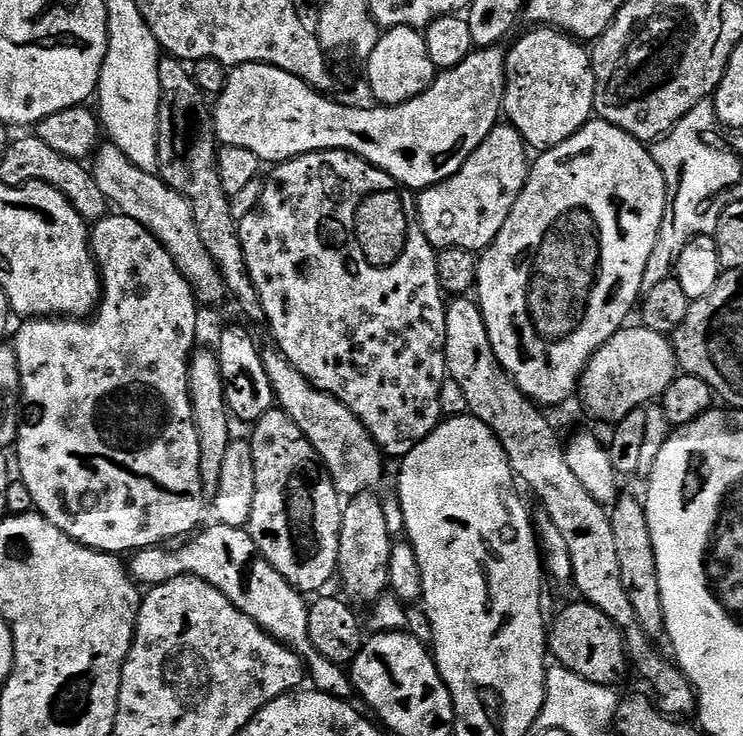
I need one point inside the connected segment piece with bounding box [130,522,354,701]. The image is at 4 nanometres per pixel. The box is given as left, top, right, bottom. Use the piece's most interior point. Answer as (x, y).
(226, 557)

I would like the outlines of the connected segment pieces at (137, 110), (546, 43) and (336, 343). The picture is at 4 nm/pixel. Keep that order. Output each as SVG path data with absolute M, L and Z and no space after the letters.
M112 4L112 12L116 12L116 16L112 16L112 23L108 25L108 53L100 71L98 89L98 119L107 139L116 144L134 166L159 173L159 64L162 49L142 14L136 16L132 8L120 8L120 4Z
M536 26L528 32L516 45L506 52L506 79L502 84L502 112L506 117L507 123L518 130L518 134L532 150L547 150L558 146L562 142L566 142L566 138L570 138L577 130L593 119L594 109L596 107L596 79L594 78L594 70L592 69L591 51L581 41L573 38L570 42L566 42L566 38L562 38L562 32L559 28L549 28L547 26Z
M311 152L305 156L295 156L293 160L285 160L271 169L268 181L263 181L260 189L260 202L254 211L246 214L246 218L239 221L241 244L244 247L246 266L250 278L260 295L262 306L267 316L266 324L272 327L272 336L276 339L275 347L288 358L289 364L295 366L297 373L303 379L309 380L313 388L319 392L328 392L333 400L341 400L345 409L351 415L360 419L362 426L374 438L374 442L384 453L385 457L403 458L407 456L418 442L426 437L442 423L440 416L440 395L444 392L444 380L449 375L447 370L446 350L446 293L440 286L439 266L437 264L437 249L426 238L423 230L416 230L412 238L412 246L404 256L404 262L398 266L378 266L372 264L362 240L358 236L358 214L362 210L362 198L378 188L384 186L399 186L400 184L388 172L375 168L370 162L353 152Z

